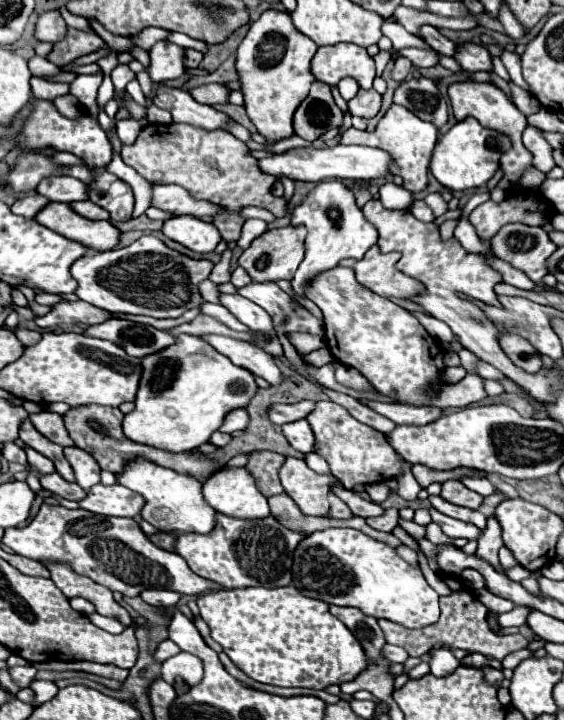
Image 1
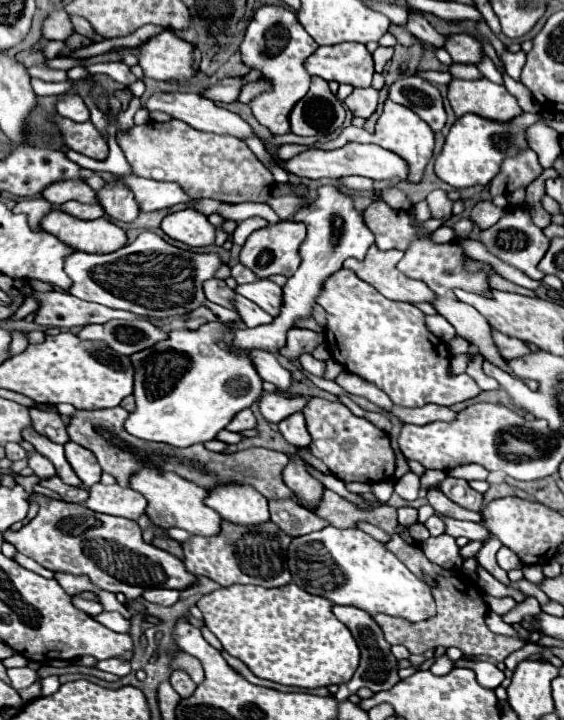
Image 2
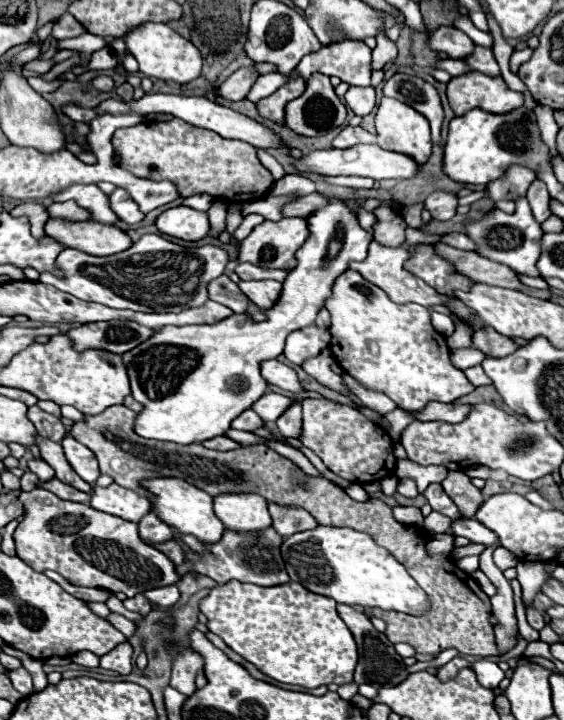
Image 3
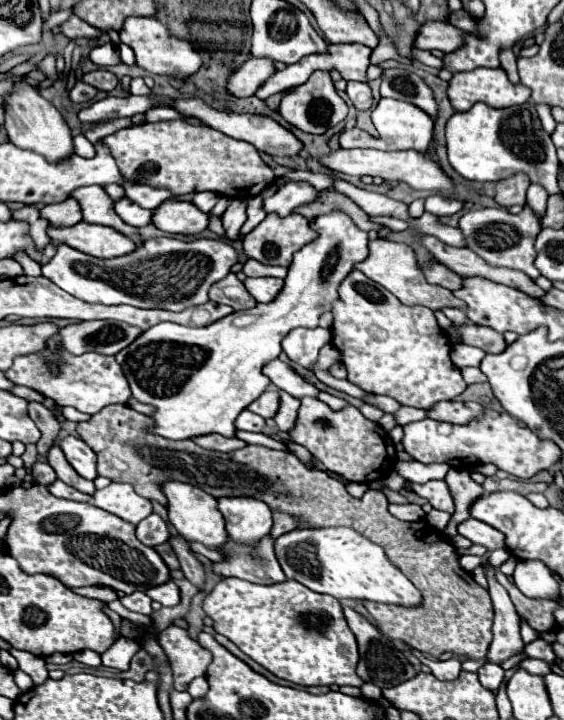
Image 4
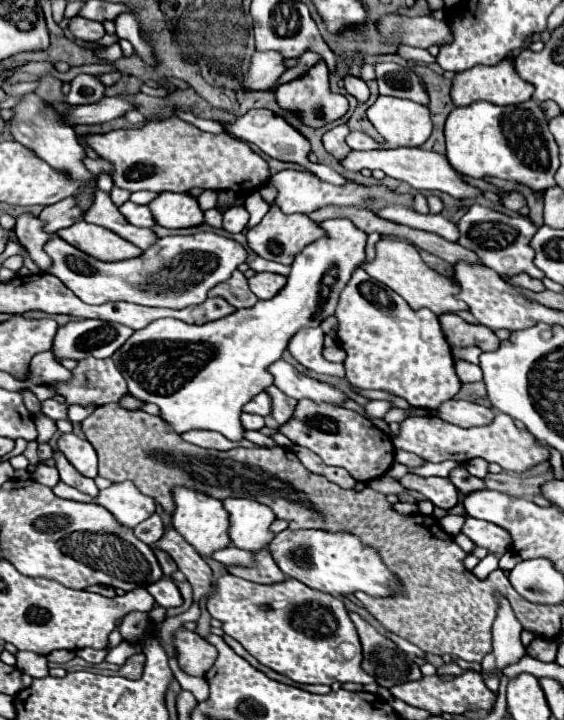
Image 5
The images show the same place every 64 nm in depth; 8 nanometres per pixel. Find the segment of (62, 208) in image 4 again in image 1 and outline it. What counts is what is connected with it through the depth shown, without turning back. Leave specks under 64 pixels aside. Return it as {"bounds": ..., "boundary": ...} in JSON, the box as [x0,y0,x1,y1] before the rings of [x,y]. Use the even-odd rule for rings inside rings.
{"bounds":[70,200,110,220],"boundary":[[[86,200],[86,202],[72,202],[70,208],[72,208],[76,214],[80,214],[80,216],[84,216],[84,218],[88,218],[88,220],[110,220],[108,212],[106,212],[104,208],[100,208],[98,204],[90,202],[90,200]]]}

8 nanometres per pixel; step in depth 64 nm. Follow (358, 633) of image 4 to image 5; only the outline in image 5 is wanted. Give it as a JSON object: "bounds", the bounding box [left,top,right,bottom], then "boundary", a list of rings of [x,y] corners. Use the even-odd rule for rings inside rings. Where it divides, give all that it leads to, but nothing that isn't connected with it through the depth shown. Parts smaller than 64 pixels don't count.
{"bounds":[350,612,422,688],"boundary":[[[350,612],[350,618],[356,624],[356,630],[362,640],[364,670],[376,676],[376,682],[380,686],[392,688],[396,684],[422,678],[420,666],[410,662],[406,654],[390,638],[374,630],[374,626],[370,626],[358,614]]]}

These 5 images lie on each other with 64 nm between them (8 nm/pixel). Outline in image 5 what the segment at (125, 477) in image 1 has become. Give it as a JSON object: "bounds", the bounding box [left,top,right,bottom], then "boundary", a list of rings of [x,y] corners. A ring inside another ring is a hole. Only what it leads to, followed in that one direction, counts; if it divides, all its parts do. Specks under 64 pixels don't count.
{"bounds":[172,488,230,558],"boundary":[[[174,488],[174,502],[176,502],[176,510],[172,514],[172,526],[190,546],[194,546],[194,550],[200,556],[210,558],[216,550],[222,550],[230,544],[230,536],[228,536],[230,516],[224,510],[224,504],[220,500],[206,496],[202,492],[190,490],[190,488]]]}

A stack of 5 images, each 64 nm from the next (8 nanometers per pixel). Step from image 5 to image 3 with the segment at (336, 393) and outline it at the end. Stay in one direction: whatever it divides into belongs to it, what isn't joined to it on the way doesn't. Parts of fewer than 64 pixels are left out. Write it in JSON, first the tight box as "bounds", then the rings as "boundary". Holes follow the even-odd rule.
{"bounds":[262,360,304,394],"boundary":[[[266,360],[262,364],[262,376],[268,384],[274,384],[274,386],[282,388],[284,392],[292,392],[292,394],[304,392],[296,372],[278,360]]]}

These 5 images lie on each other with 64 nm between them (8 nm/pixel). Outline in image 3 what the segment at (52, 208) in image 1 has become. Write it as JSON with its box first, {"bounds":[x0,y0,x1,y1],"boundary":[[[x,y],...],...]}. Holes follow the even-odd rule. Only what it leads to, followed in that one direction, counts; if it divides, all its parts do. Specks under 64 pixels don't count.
{"bounds":[44,220,132,256],"boundary":[[[48,220],[44,230],[50,238],[58,240],[62,246],[76,248],[92,256],[112,256],[132,246],[130,236],[122,228],[100,224],[94,220],[86,222]]]}

